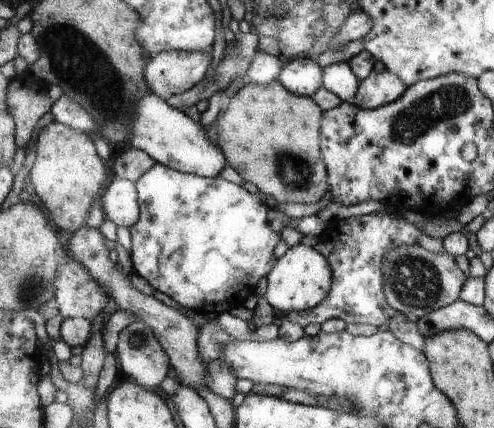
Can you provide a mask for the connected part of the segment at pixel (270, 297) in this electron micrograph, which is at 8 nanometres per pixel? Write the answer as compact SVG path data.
M300 244L290 247L284 256L278 258L278 264L274 265L266 280L264 298L273 310L306 312L317 307L329 295L333 284L333 270L326 257L317 249Z

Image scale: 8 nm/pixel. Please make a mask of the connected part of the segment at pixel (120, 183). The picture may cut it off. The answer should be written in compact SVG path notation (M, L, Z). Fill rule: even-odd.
M115 176L110 186L106 187L101 206L110 222L118 227L132 227L141 214L137 185L134 181Z

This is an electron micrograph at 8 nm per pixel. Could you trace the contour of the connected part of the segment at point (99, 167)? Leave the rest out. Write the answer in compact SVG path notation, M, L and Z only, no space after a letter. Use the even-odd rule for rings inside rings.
M51 121L41 128L36 146L36 160L29 174L34 192L56 222L56 226L67 234L74 234L84 226L96 192L100 194L108 182L108 166L96 154L90 136L76 132L63 123Z

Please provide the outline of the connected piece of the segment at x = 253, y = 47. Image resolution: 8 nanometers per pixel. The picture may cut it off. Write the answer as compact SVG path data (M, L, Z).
M252 25L250 33L242 33L238 39L234 38L234 42L226 41L222 60L220 60L217 68L215 68L212 77L204 78L203 80L200 80L196 86L192 86L190 90L172 96L167 100L167 103L170 104L172 108L185 112L187 108L198 104L200 100L208 100L209 98L212 98L216 92L225 92L226 88L230 86L230 82L232 82L234 76L246 75L248 68L250 68L250 64L252 64L252 56L256 54L257 49L259 49L260 52L266 52L270 55L281 56L279 40L275 37L268 37L257 33L255 27Z

